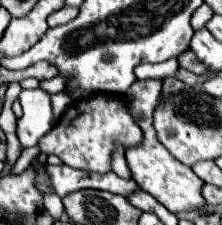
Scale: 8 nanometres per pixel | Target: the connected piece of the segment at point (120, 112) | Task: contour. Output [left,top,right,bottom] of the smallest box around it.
[39,92,143,174]

